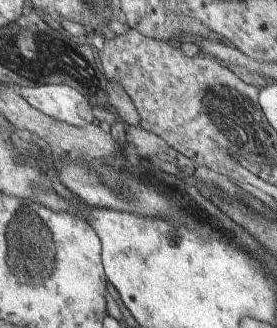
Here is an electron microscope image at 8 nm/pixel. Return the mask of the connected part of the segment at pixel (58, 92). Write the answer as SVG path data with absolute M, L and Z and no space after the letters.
M32 85L22 87L20 95L26 102L50 116L74 126L84 126L94 122L93 105L76 88L68 85Z

